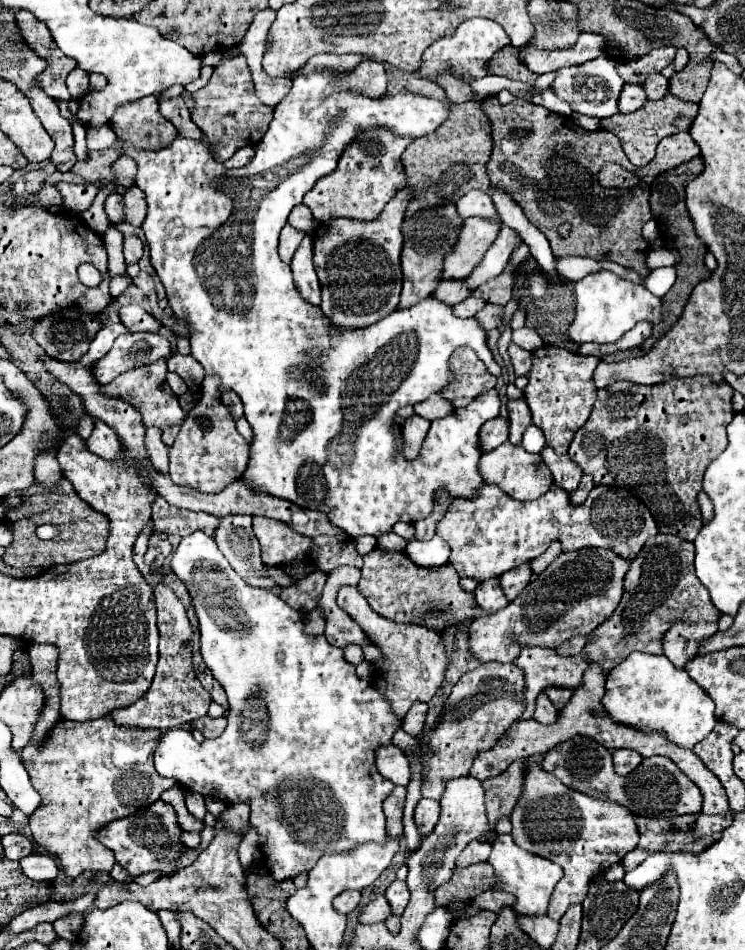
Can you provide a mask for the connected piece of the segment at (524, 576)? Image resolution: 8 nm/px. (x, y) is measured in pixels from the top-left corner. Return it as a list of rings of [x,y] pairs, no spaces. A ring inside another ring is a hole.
[[[528,562],[514,568],[514,570],[508,570],[506,574],[502,574],[500,576],[500,586],[502,586],[506,598],[514,600],[526,588],[526,584],[530,582],[530,576],[532,576],[532,568],[530,568]]]

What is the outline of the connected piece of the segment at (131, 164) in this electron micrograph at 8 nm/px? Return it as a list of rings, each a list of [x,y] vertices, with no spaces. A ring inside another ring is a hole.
[[[120,156],[114,166],[112,166],[112,174],[114,174],[114,182],[118,186],[128,188],[130,184],[134,184],[134,176],[136,176],[136,162],[132,158]]]

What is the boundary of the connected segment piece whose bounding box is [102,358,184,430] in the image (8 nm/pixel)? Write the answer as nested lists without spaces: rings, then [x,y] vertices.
[[[160,358],[160,362],[152,362],[150,366],[140,366],[140,368],[128,370],[128,372],[120,374],[118,378],[114,378],[114,382],[110,382],[108,386],[102,386],[102,392],[106,396],[122,398],[122,400],[132,396],[136,400],[136,408],[140,410],[142,422],[144,422],[146,428],[156,426],[156,428],[164,430],[164,428],[170,428],[170,426],[180,426],[184,422],[184,410],[180,408],[178,398],[170,390],[170,386],[164,386],[166,384],[166,372],[168,372],[166,360],[168,358]]]

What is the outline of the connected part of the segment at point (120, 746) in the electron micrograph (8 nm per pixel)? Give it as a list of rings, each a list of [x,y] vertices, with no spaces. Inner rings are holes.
[[[106,716],[90,722],[60,720],[50,730],[44,746],[26,744],[20,752],[32,786],[42,796],[38,812],[30,816],[32,838],[50,856],[60,860],[68,878],[76,878],[86,870],[110,872],[116,862],[114,852],[102,846],[94,834],[108,822],[154,804],[164,790],[176,786],[174,780],[162,778],[154,770],[152,754],[156,742],[156,728],[130,730],[114,726]]]

